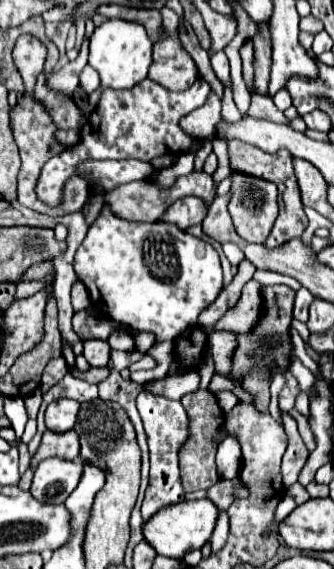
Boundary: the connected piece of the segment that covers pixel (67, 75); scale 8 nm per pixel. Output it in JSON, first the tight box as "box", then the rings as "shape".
{"box":[48,36,88,96],"shape":[[[84,36],[84,42],[82,42],[78,58],[74,62],[68,62],[60,72],[52,74],[48,78],[48,86],[72,96],[74,88],[78,86],[78,76],[80,76],[80,72],[82,72],[82,68],[86,64],[88,64],[88,36]]]}

